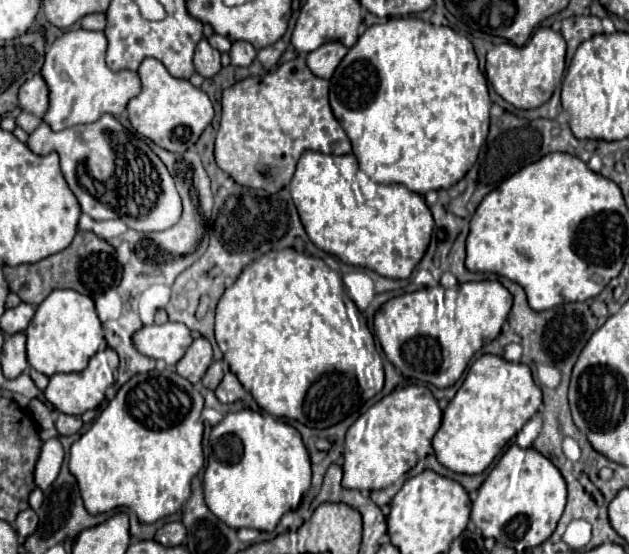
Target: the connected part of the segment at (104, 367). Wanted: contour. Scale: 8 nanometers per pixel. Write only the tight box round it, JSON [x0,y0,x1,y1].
[44,347,118,415]

